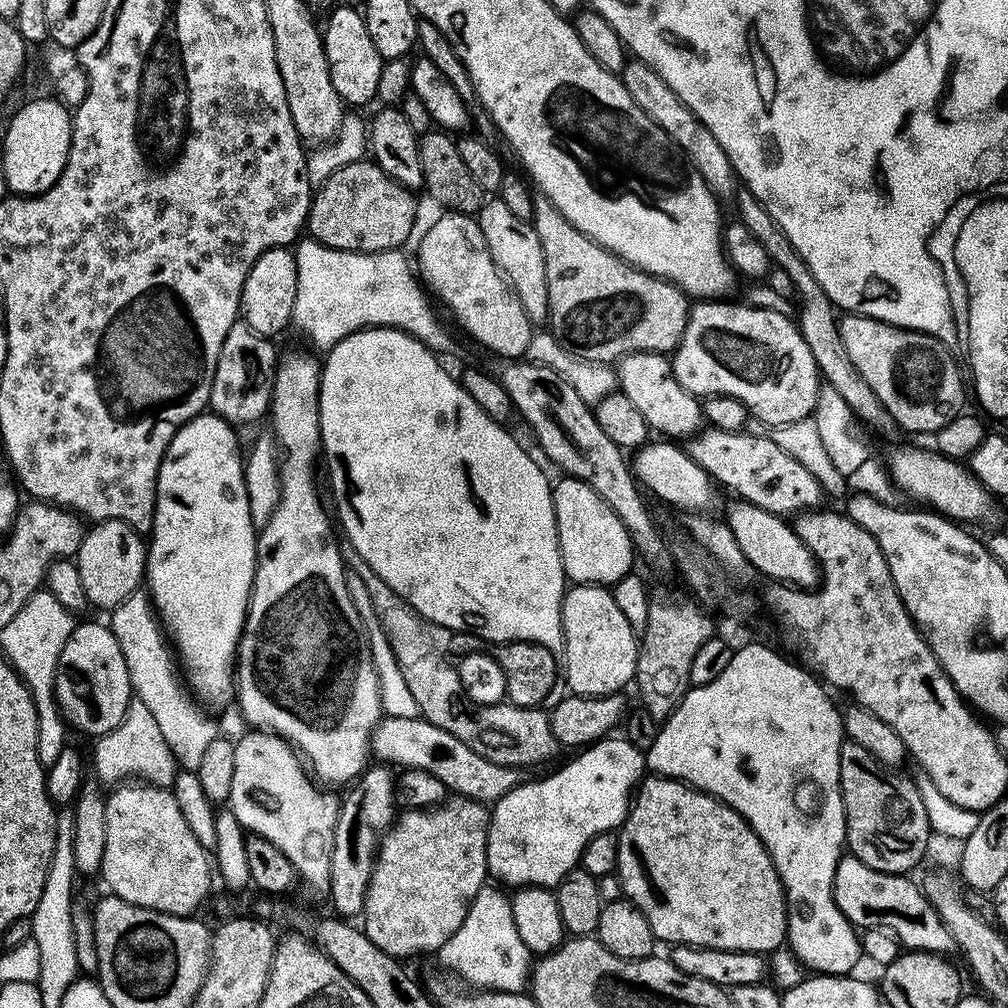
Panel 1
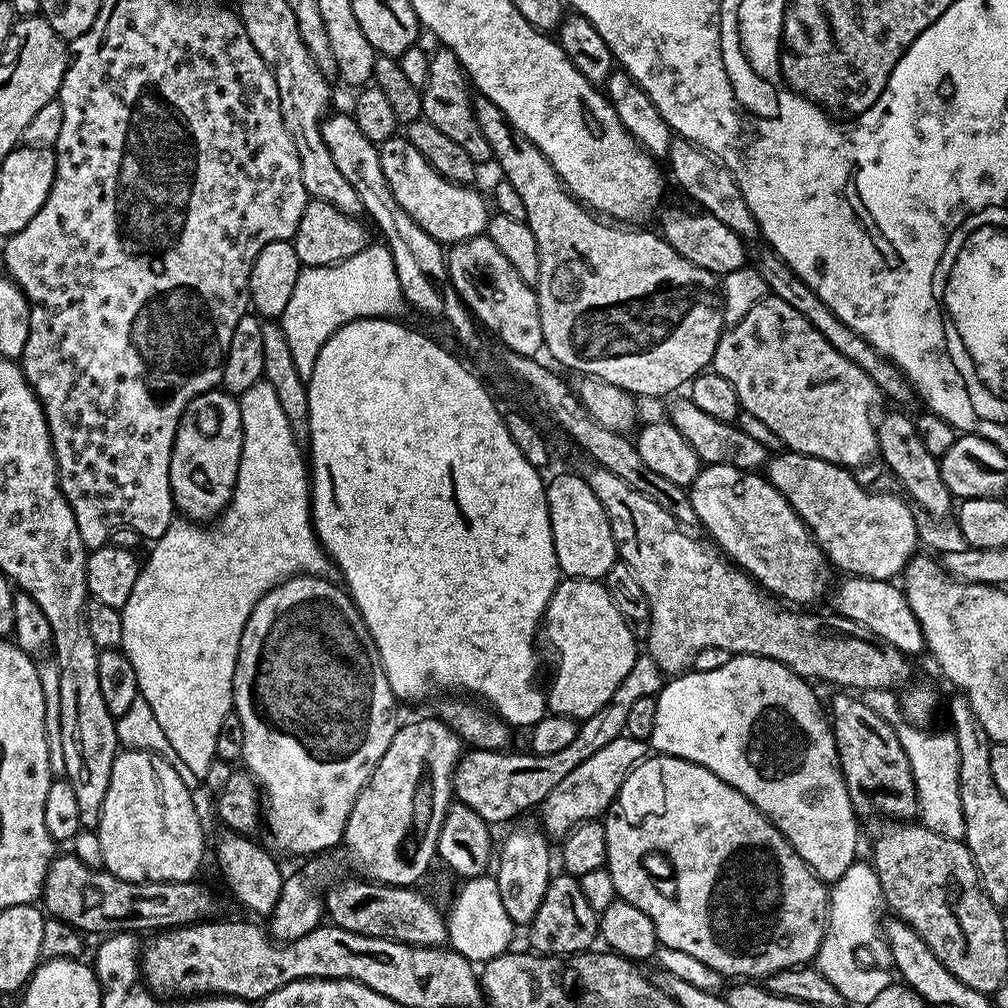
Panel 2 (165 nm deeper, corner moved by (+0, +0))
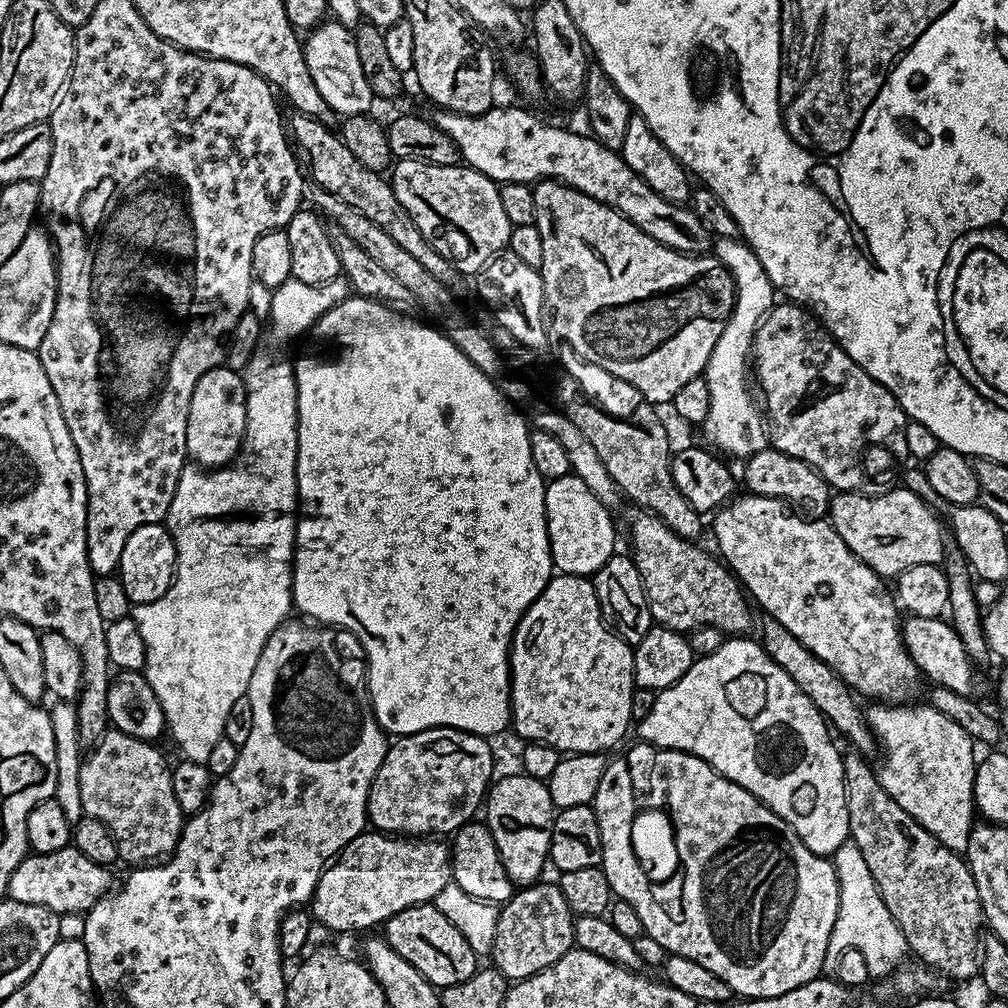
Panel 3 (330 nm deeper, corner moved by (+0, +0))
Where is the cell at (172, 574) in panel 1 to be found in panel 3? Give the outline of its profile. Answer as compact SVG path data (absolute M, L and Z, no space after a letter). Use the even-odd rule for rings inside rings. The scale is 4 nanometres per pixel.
M227 366L206 370L206 374L198 378L194 394L190 394L190 410L186 418L188 460L204 470L231 465L241 451L246 429L248 419L243 375Z

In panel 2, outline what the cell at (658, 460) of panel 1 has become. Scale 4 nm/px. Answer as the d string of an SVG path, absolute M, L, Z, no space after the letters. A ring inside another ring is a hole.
M709 464L701 467L698 478L694 478L694 482L690 485L690 495L692 497L692 505L694 506L694 514L698 514L702 528L705 528L710 535L716 539L715 547L731 563L735 564L737 568L743 570L765 593L773 592L776 596L781 596L784 600L789 600L789 605L792 606L812 606L815 600L820 600L824 596L824 591L828 588L828 572L830 573L829 565L826 563L826 557L821 548L812 539L812 534L808 527L802 522L802 518L790 506L790 502L786 502L786 498L777 488L771 484L759 471L753 470L751 472L744 472L741 468L734 466L726 466L725 464Z

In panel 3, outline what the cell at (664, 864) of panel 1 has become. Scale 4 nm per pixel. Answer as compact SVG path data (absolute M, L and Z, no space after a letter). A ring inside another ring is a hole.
M680 752L674 754L674 758L680 764L680 784L676 786L676 796L688 796L688 802L696 802L698 810L696 818L690 818L690 810L676 810L676 816L674 810L671 813L670 810L663 810L668 822L686 822L668 826L688 828L688 866L676 874L672 884L668 882L652 888L646 878L646 868L642 864L644 860L638 858L634 850L634 822L638 822L645 812L640 810L640 806L648 806L648 814L660 813L652 804L656 766L652 755L645 755L644 760L640 756L633 758L628 777L620 784L624 797L622 802L613 805L612 816L608 816L605 791L600 790L596 794L594 807L602 834L602 867L612 887L613 897L634 906L638 918L642 918L644 935L654 938L665 953L690 958L690 962L706 966L706 970L710 970L710 974L718 974L718 978L722 978L722 982L726 982L737 997L749 1000L778 998L786 994L786 990L794 990L817 979L825 971L824 959L840 909L840 887L835 863L829 857L811 852L802 838L794 834L792 827L778 818L778 814L771 812L757 796L714 771L693 752Z

